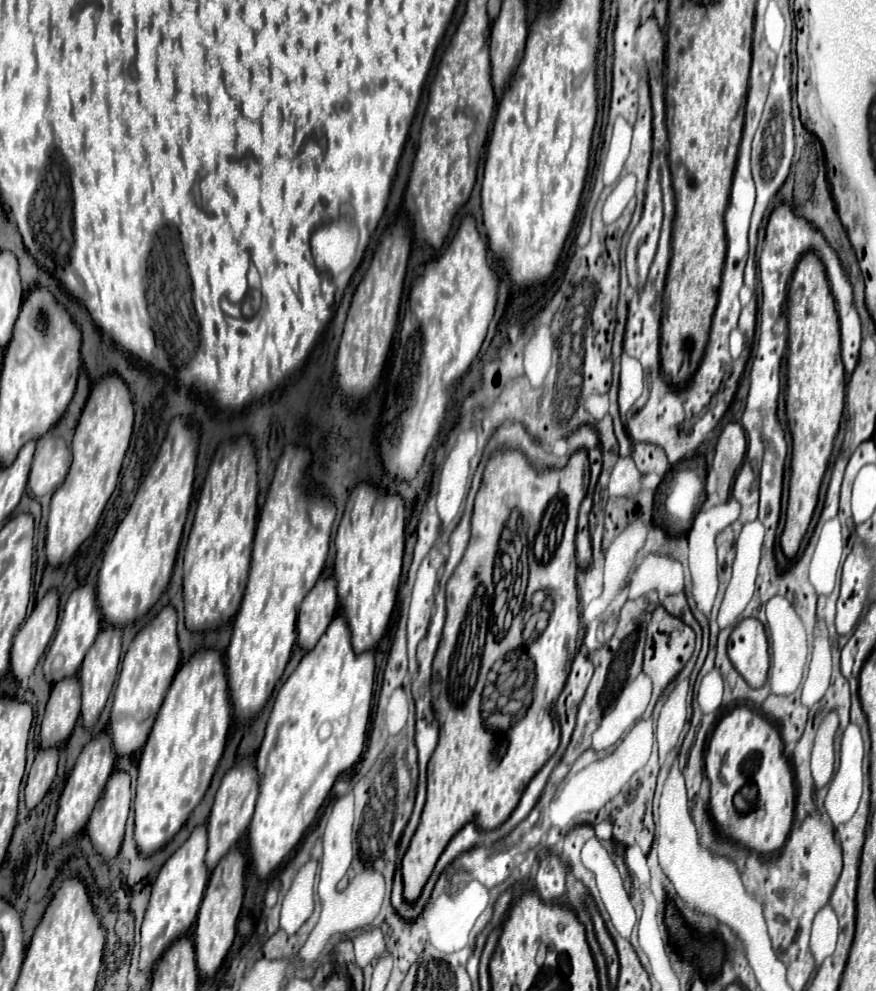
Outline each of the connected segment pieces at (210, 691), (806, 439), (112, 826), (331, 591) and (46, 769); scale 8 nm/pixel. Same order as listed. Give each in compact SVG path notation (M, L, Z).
M214 649L196 651L178 667L140 753L134 797L134 841L144 855L162 849L202 801L226 745L230 711L230 689L220 653Z
M806 253L792 275L788 287L788 383L786 383L786 417L792 431L792 475L786 509L786 525L780 539L782 551L792 559L810 525L820 483L838 433L846 373L840 357L840 323L826 271L816 253Z
M112 771L104 793L94 805L94 811L88 819L86 833L92 839L92 845L98 853L112 859L116 857L124 825L130 811L130 777L126 771Z
M320 577L308 591L298 609L298 643L304 651L312 649L326 631L338 609L336 581L332 577Z
M56 747L38 749L34 763L26 777L24 795L26 795L28 809L36 807L42 801L42 797L46 795L46 791L50 789L50 785L56 777L56 767L58 767L58 749Z

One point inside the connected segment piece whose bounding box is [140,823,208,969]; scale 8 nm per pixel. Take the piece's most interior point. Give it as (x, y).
(176, 894)

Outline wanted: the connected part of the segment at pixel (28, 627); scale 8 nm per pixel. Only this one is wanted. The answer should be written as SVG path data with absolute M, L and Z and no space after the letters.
M52 587L42 601L36 603L32 613L20 625L12 641L12 673L18 681L32 675L36 663L42 659L48 643L52 641L58 621L58 591Z

